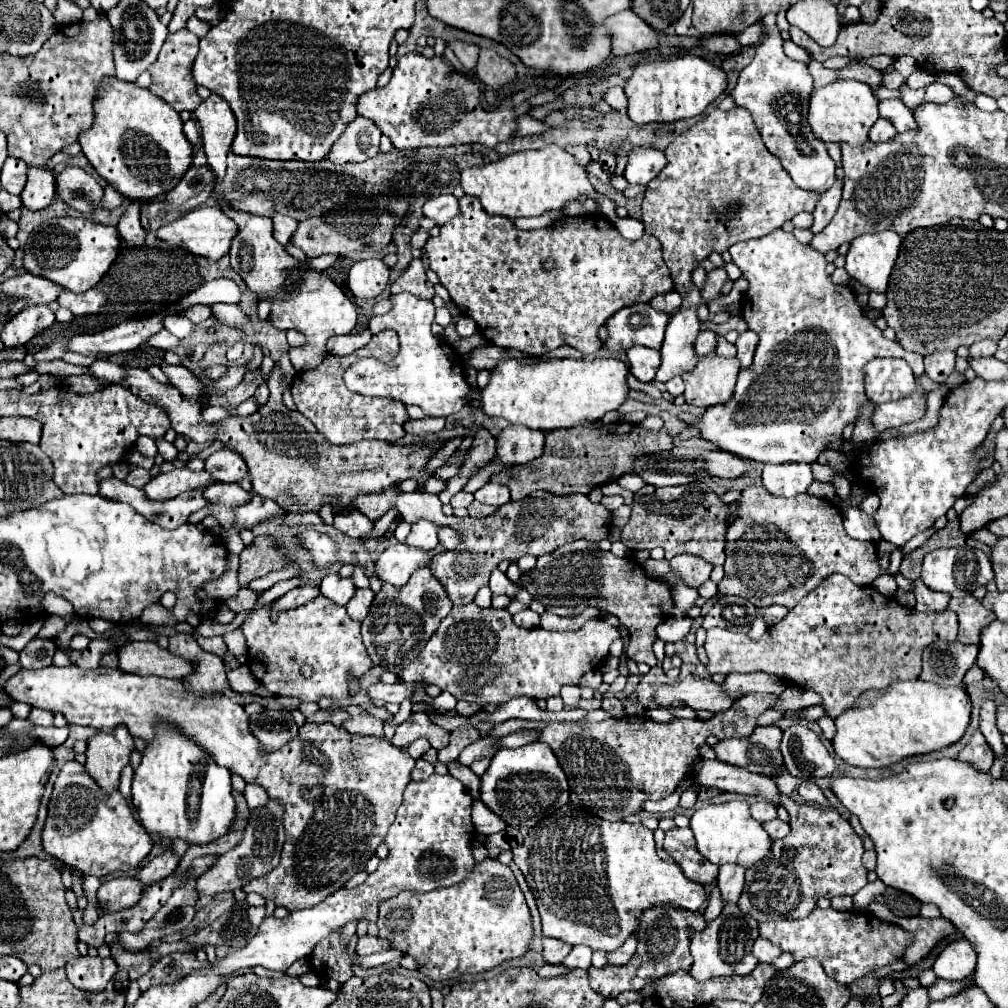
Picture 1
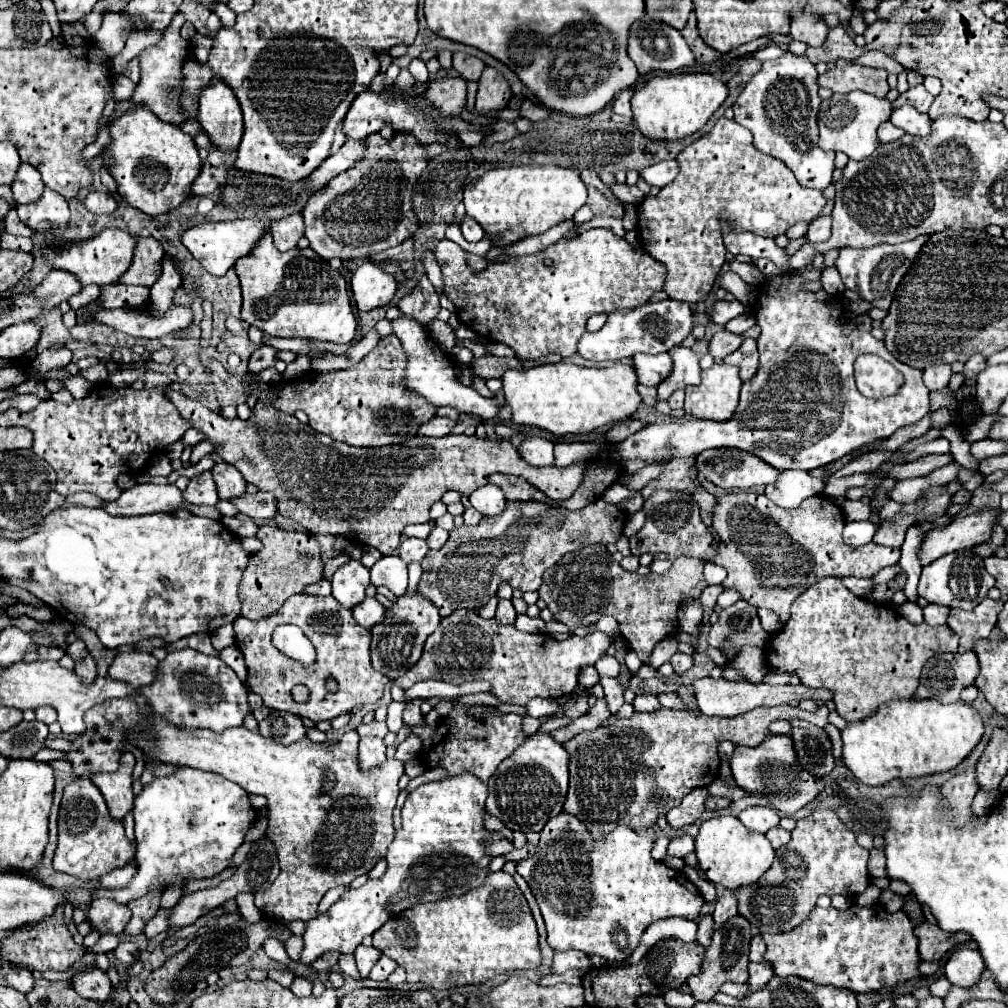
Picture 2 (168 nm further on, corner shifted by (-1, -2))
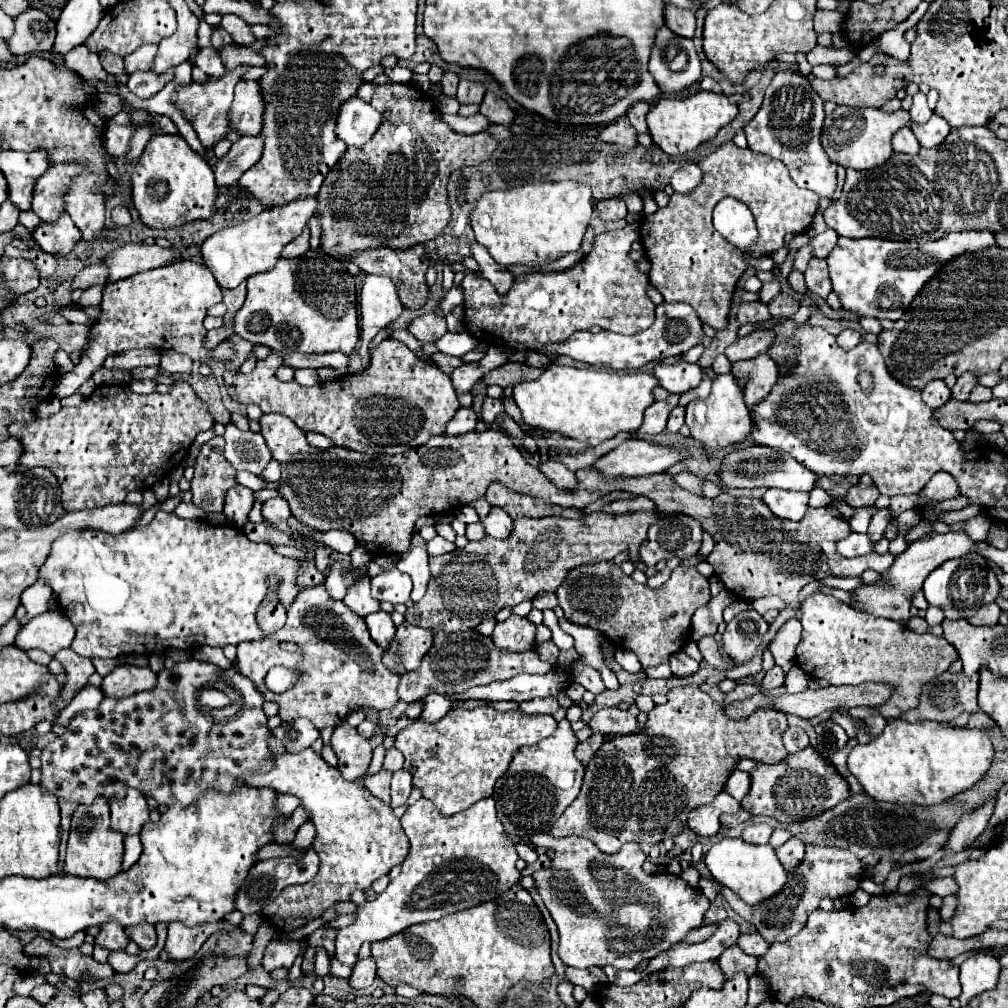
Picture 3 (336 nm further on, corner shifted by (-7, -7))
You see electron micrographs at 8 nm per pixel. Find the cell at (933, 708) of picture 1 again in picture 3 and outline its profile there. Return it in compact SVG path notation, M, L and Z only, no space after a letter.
M889 720L881 736L851 750L847 768L863 786L865 794L875 800L905 806L937 806L983 780L991 762L993 746L981 730L949 728L931 720L915 724Z

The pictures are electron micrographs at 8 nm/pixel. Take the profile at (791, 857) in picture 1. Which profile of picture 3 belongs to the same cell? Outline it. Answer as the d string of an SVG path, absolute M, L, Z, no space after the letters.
M807 846L805 860L797 866L793 874L789 874L787 886L777 896L757 906L749 906L743 904L727 888L721 888L721 894L739 916L743 916L747 922L751 922L757 928L757 932L765 938L767 944L773 944L773 942L787 942L789 938L793 938L807 922L807 916L819 908L821 898L833 900L845 894L853 894L863 878L865 878L865 870L851 852L841 848L827 848L827 846Z

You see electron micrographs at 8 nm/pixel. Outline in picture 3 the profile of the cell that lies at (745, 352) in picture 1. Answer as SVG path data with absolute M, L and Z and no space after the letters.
M757 356L753 360L743 360L733 364L733 374L743 378L745 384L745 404L751 410L773 390L777 382L777 364L769 356Z

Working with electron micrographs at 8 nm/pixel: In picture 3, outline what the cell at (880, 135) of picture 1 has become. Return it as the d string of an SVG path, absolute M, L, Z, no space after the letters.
M909 126L901 128L893 136L893 148L895 148L895 152L903 152L903 154L919 154L919 150L921 150L921 146Z

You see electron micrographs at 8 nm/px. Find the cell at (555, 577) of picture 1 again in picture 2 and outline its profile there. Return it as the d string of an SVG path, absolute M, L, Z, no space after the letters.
M587 545L561 557L557 565L543 573L539 599L547 603L547 609L555 619L569 623L571 627L583 627L595 623L601 615L613 615L631 649L643 663L649 663L653 647L665 637L677 633L679 603L689 597L699 597L707 587L703 565L701 559L677 557L665 575L639 575L625 571L617 561L613 561L605 545Z

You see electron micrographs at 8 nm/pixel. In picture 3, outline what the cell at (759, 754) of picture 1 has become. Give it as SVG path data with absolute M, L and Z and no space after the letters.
M807 746L799 754L791 754L779 764L757 764L757 770L751 772L751 790L741 800L741 806L749 814L769 816L783 824L791 824L803 818L815 818L815 814L835 808L849 796L849 784L835 770L833 762L817 754L813 746Z

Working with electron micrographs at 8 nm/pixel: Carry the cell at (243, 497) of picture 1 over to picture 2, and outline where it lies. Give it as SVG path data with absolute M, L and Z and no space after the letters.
M245 493L241 497L233 497L231 501L243 515L251 519L273 519L277 515L275 497L271 493Z

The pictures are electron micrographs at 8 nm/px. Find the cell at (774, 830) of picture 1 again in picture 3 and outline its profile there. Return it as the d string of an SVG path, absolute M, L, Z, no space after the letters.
M789 838L779 850L777 850L777 856L783 864L783 868L789 872L789 870L795 870L799 866L799 860L803 860L805 856L805 846L799 844L797 838Z

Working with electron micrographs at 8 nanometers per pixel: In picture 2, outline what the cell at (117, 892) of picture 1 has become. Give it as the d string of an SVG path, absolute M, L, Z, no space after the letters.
M97 899L89 907L91 927L101 933L121 933L131 919L131 909L127 905L117 905L109 899Z

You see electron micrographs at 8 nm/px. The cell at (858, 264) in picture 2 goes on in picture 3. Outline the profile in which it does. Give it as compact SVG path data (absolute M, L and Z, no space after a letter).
M987 230L951 232L941 240L925 244L895 242L883 238L849 240L839 236L835 248L827 256L827 266L833 292L839 296L845 310L877 320L899 320L915 294L919 294L927 280L933 278L933 274L939 272L947 262L951 262L951 258L959 258L959 254L979 252L991 246L997 246L997 242L995 236Z

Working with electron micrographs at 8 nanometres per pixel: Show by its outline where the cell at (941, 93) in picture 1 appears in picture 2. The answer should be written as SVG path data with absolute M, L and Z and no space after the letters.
M917 85L917 87L907 89L903 95L899 95L899 99L897 99L893 105L899 107L901 103L909 103L909 105L913 105L919 113L927 113L929 107L931 107L931 103L933 103L933 99L935 99L935 97L933 97L923 85Z

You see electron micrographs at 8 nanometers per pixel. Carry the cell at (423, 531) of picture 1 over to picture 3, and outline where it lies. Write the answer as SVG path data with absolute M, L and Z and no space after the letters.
M411 548L407 554L403 554L403 558L397 562L397 568L405 574L411 576L413 580L413 592L411 592L411 600L419 602L425 594L427 582L429 582L429 564L427 564L427 550L423 548Z

